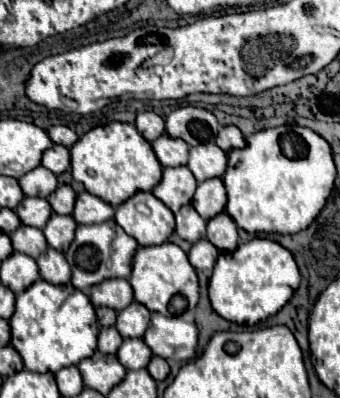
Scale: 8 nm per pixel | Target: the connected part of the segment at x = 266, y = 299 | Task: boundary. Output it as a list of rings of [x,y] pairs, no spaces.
[[[256,238],[238,246],[232,252],[222,252],[210,278],[208,294],[212,308],[234,324],[256,326],[266,318],[274,316],[296,292],[300,284],[300,272],[294,256],[278,242]]]

